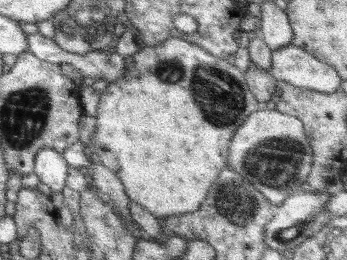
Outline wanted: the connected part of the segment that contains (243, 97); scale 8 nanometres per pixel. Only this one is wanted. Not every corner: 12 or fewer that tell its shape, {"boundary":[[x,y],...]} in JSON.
{"boundary":[[181,37],[125,56],[92,152],[155,217],[199,210],[259,111]]}

